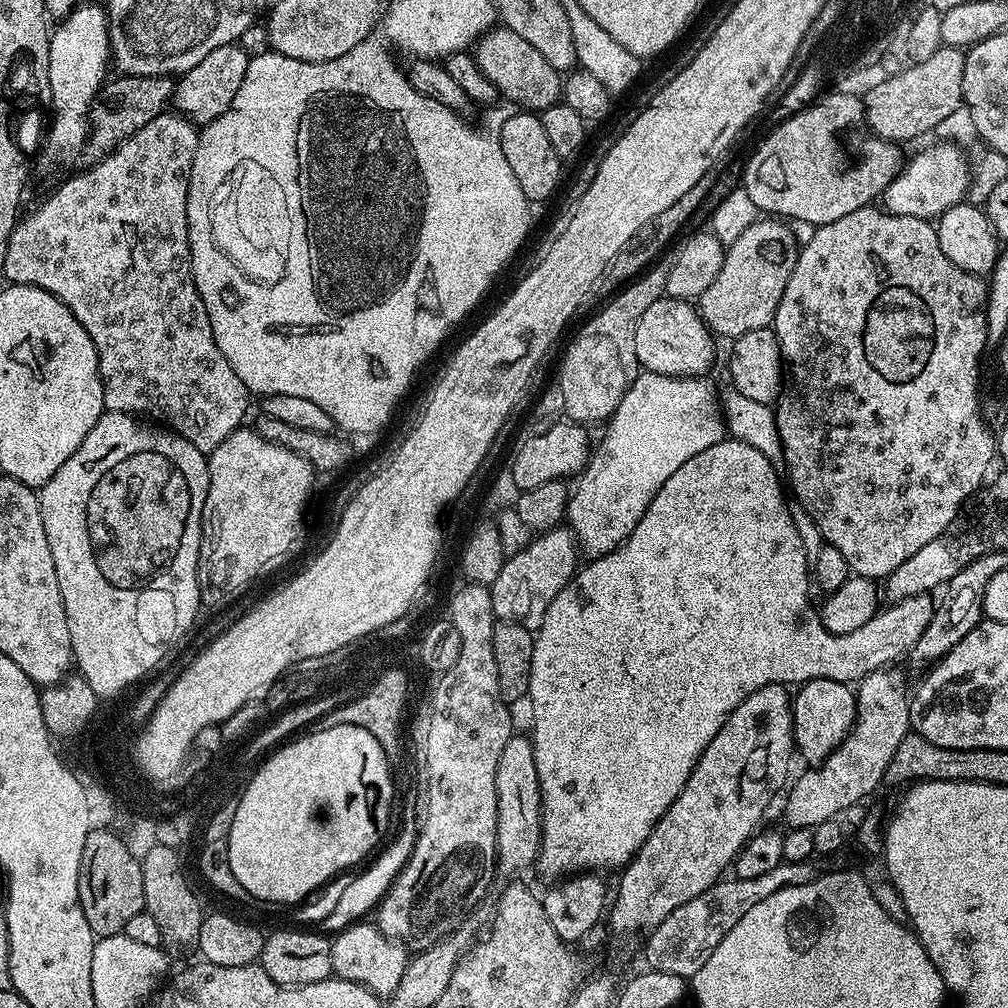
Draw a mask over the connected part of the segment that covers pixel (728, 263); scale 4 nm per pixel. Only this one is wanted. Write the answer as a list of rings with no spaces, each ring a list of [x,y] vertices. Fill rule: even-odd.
[[[757,218],[753,224],[746,226],[746,230],[742,230],[742,234],[732,244],[725,247],[722,270],[718,270],[714,282],[710,282],[710,286],[698,301],[700,317],[704,320],[704,325],[712,331],[713,337],[735,338],[747,334],[749,330],[762,330],[771,325],[778,310],[778,302],[782,302],[786,282],[790,282],[790,274],[794,274],[794,262],[798,251],[795,231],[784,224],[787,223],[780,218]]]

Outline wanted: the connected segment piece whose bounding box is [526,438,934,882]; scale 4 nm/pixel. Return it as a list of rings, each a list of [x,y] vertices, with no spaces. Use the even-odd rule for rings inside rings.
[[[733,438],[719,440],[714,446],[702,450],[702,454],[694,454],[690,462],[678,466],[678,470],[666,478],[666,486],[654,494],[654,502],[646,506],[646,514],[642,514],[638,526],[634,526],[624,542],[610,554],[589,559],[588,565],[585,568],[583,565],[561,590],[558,598],[550,602],[550,610],[546,610],[542,626],[534,632],[534,654],[530,658],[530,686],[526,697],[527,703],[532,703],[530,739],[543,808],[543,832],[539,856],[534,864],[544,871],[548,882],[559,881],[569,874],[596,874],[604,870],[600,868],[620,870],[631,862],[642,842],[646,842],[648,832],[654,830],[662,818],[664,809],[674,802],[674,798],[678,798],[682,786],[686,786],[686,778],[690,778],[698,758],[706,746],[710,746],[714,734],[722,730],[729,714],[745,698],[754,694],[754,690],[767,684],[799,686],[814,678],[830,678],[834,682],[851,685],[872,672],[893,665],[903,652],[904,655],[911,653],[922,632],[930,625],[934,600],[927,594],[889,603],[854,634],[827,632],[820,621],[817,605],[808,601],[810,567],[806,550],[795,529],[789,501],[784,501],[784,492],[786,496],[777,465],[768,461],[761,451]]]

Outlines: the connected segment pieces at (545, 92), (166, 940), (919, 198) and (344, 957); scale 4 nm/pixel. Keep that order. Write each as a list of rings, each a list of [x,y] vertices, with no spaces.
[[[493,26],[480,37],[474,48],[476,64],[494,82],[501,97],[516,104],[517,109],[529,112],[545,112],[550,106],[561,103],[562,73],[554,70],[546,58],[542,58],[539,50],[534,50],[530,42],[526,42],[514,30],[503,26]]]
[[[157,844],[140,860],[140,866],[145,882],[144,907],[154,918],[154,922],[158,922],[158,930],[162,930],[163,947],[184,952],[187,948],[196,948],[206,912],[205,909],[200,909],[200,900],[192,893],[192,888],[184,877],[184,864],[179,855],[181,853],[177,849]]]
[[[935,142],[924,148],[912,161],[905,163],[900,173],[886,186],[882,197],[882,207],[890,214],[917,216],[932,222],[950,206],[961,203],[968,195],[972,180],[970,160],[964,157],[965,149],[956,142]]]
[[[357,922],[335,933],[332,940],[332,970],[337,980],[349,980],[370,990],[375,996],[388,998],[394,994],[402,982],[410,952],[402,944],[397,944],[380,933],[375,923]]]

